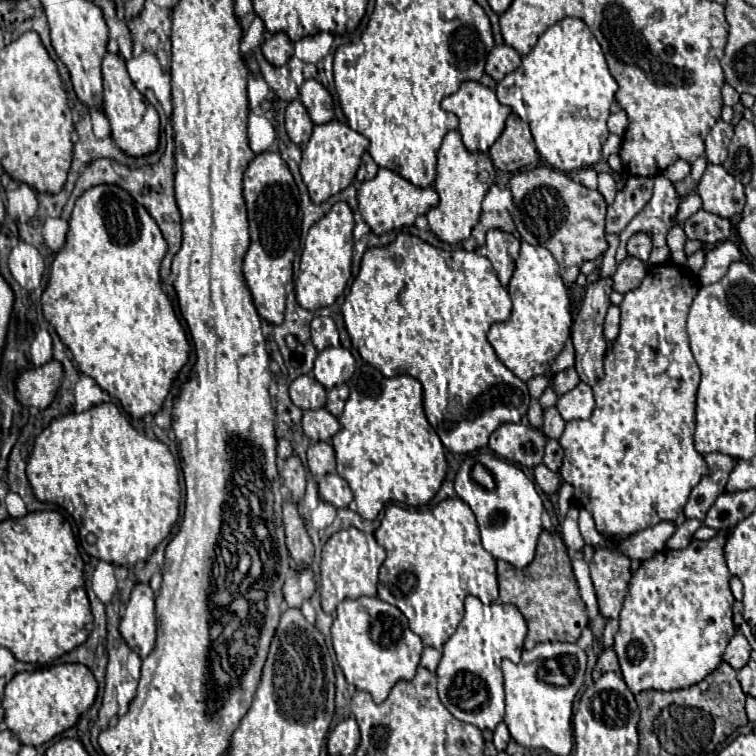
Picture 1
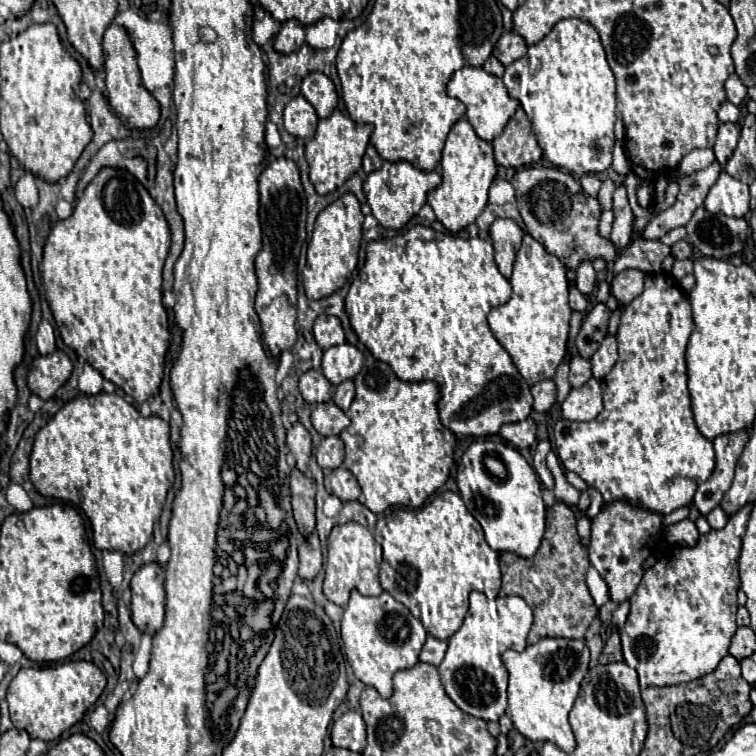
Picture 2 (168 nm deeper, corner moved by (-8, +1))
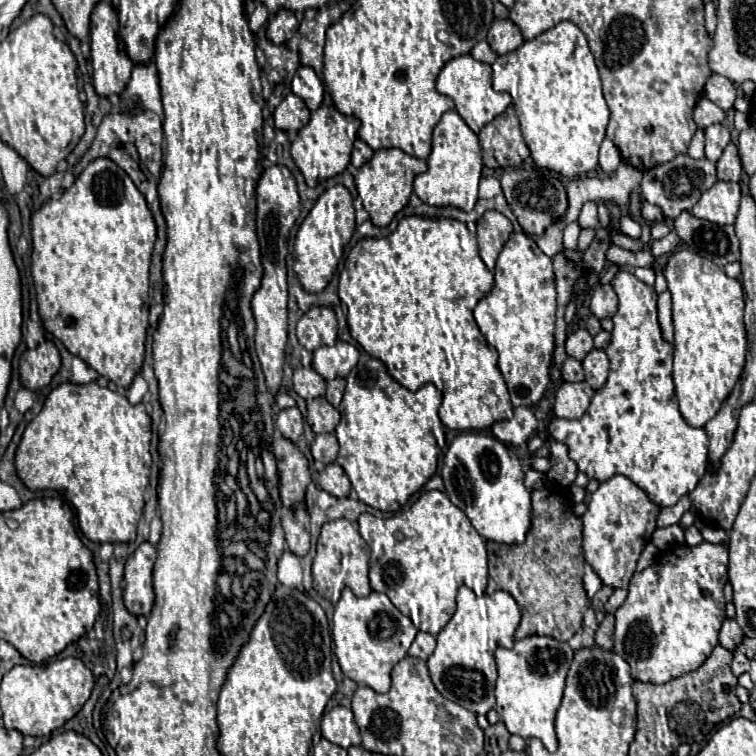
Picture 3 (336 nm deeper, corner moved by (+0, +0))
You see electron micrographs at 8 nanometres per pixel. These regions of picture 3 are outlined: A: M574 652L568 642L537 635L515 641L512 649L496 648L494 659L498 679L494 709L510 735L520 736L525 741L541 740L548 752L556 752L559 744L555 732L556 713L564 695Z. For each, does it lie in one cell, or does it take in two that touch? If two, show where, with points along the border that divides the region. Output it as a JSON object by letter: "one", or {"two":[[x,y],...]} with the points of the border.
{"A":"one"}

